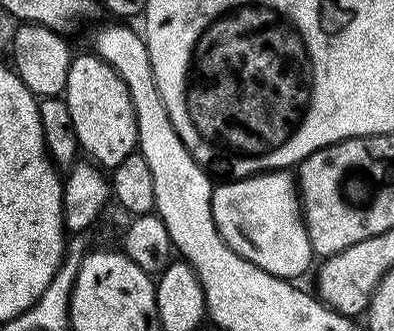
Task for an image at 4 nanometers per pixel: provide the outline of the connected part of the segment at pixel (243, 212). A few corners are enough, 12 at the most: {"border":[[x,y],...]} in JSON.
{"border":[[288,170],[224,180],[226,245],[296,280],[314,255]]}

